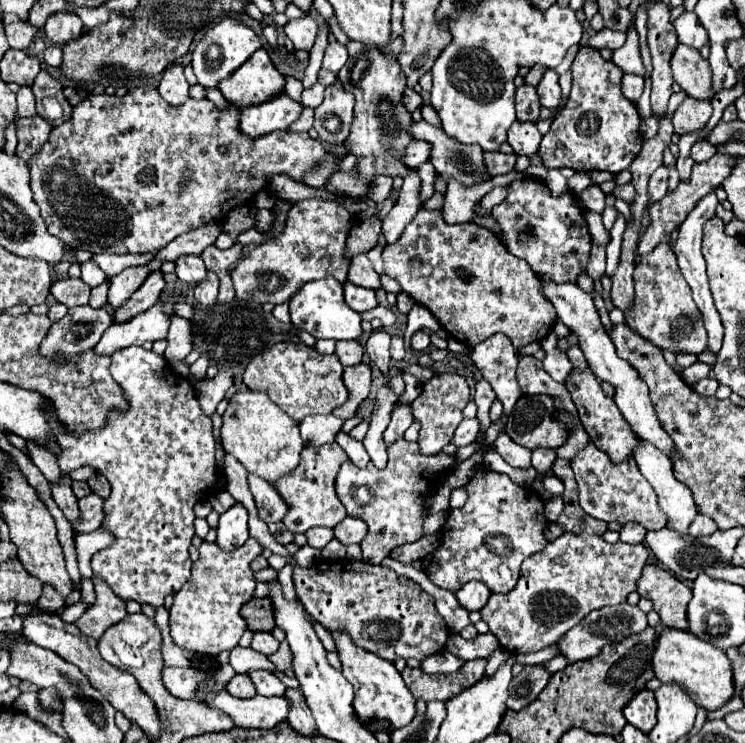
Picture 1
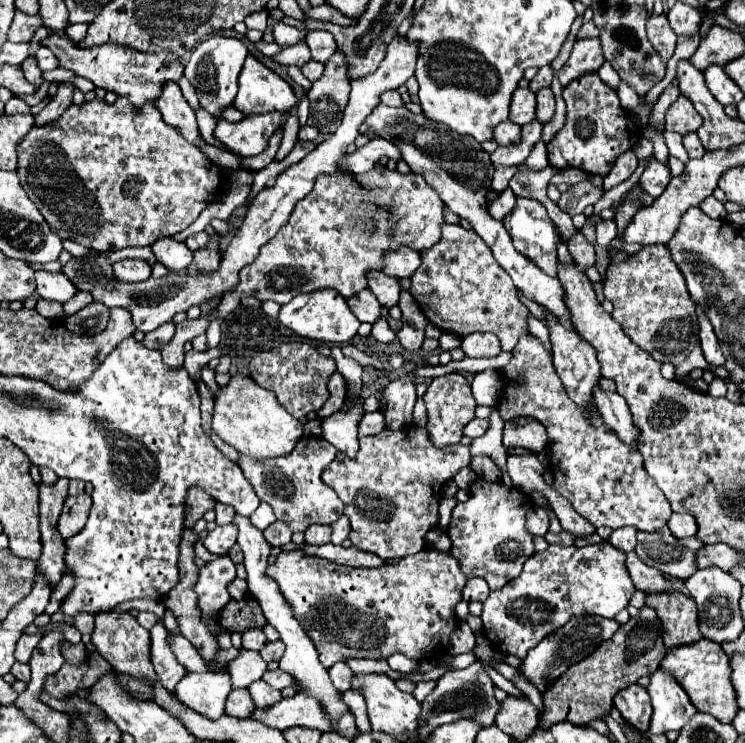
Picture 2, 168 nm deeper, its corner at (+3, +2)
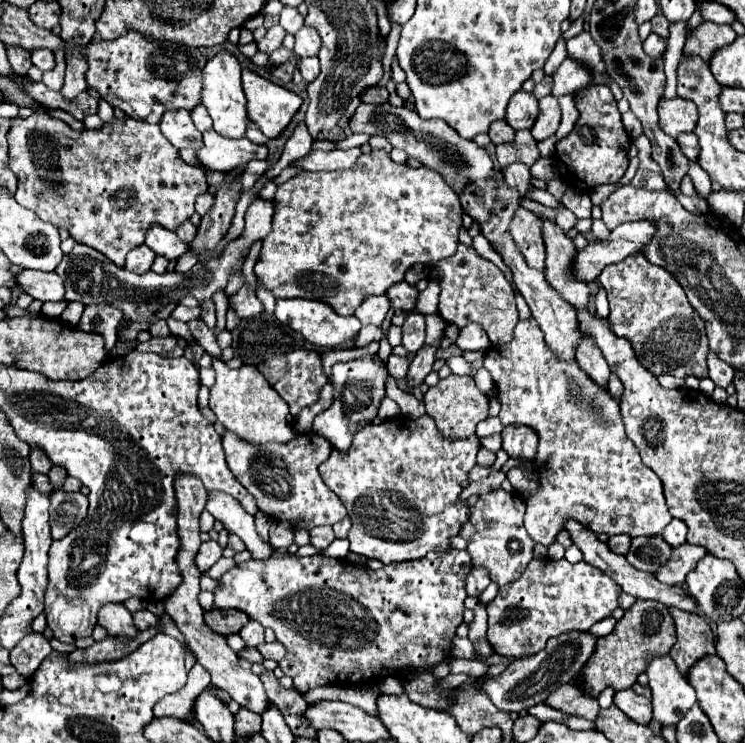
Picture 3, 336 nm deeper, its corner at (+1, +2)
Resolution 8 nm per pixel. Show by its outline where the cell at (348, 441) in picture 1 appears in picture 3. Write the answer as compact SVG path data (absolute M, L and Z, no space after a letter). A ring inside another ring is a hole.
M364 355L348 363L336 363L332 367L332 379L330 379L334 389L334 401L326 411L316 415L314 433L326 437L334 445L334 449L346 451L350 447L354 433L360 427L374 421L378 407L386 397L386 389L384 389L386 377L388 377L386 363L378 355Z

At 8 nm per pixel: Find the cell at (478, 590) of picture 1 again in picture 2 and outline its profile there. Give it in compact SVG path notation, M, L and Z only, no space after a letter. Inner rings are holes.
M480 577L468 579L464 591L462 591L462 599L464 601L486 601L488 599L488 583Z

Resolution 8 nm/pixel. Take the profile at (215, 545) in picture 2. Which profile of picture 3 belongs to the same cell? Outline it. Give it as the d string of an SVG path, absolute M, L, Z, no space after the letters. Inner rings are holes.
M210 539L210 541L206 541L206 543L200 545L200 551L196 553L194 563L196 563L198 571L204 575L204 573L208 573L208 569L210 569L220 557L222 557L222 547L220 547L216 541Z

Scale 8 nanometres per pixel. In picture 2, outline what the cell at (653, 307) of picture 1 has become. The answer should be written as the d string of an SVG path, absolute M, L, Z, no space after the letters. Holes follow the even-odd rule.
M662 243L640 249L622 265L610 265L604 279L604 297L612 301L612 317L622 325L624 333L656 361L672 361L678 377L688 375L694 367L710 369L698 341L698 321L694 301L686 289L686 281L674 263L670 249Z

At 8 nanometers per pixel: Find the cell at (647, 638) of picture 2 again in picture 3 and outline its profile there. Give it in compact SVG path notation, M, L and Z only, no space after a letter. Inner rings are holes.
M636 599L636 603L624 611L624 617L616 623L614 631L596 641L596 651L584 665L586 693L598 697L608 685L612 685L616 691L634 685L636 677L644 673L646 665L650 665L654 657L668 655L674 641L676 641L674 619L668 607L658 601Z

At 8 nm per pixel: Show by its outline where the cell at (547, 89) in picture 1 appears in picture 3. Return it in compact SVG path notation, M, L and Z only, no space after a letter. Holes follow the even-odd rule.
M548 95L544 99L540 99L540 113L538 119L534 123L534 127L530 129L532 137L536 139L536 143L552 137L556 133L560 125L560 107L558 107L558 99Z

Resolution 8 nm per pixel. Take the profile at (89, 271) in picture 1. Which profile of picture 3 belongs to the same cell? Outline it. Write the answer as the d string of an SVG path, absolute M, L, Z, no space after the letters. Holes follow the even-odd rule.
M256 199L248 207L248 211L244 215L244 219L246 219L244 233L226 247L226 251L222 253L222 257L212 259L206 265L204 263L198 263L186 275L180 275L180 273L162 273L162 275L156 275L154 271L148 271L148 273L138 275L138 273L132 273L132 271L114 267L114 263L110 259L106 259L102 253L98 253L92 247L74 245L74 249L56 267L56 273L64 281L66 301L68 303L70 301L78 301L78 303L84 303L84 305L90 305L90 303L114 305L116 309L120 309L132 321L152 319L152 327L150 327L152 337L168 337L166 321L154 321L154 313L162 305L170 303L172 299L182 299L186 295L192 295L198 301L204 301L204 299L212 299L212 295L218 289L224 289L226 283L228 283L228 277L230 277L232 269L234 267L240 267L244 263L244 251L248 251L256 239L264 239L270 233L272 211L274 211L274 201Z

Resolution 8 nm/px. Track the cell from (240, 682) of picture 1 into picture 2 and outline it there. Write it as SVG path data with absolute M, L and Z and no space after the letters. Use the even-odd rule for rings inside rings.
M232 689L226 699L226 713L232 717L250 717L254 709L248 689Z

